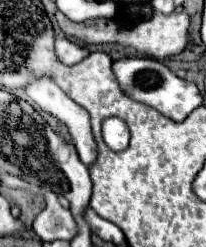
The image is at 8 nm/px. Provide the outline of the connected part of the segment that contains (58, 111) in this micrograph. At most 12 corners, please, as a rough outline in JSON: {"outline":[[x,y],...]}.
{"outline":[[51,79],[27,87],[27,95],[67,125],[85,165],[97,143],[89,111],[69,99]]}

